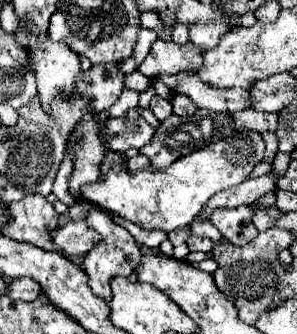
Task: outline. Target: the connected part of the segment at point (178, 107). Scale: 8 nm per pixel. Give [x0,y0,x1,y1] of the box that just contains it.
[171,95,197,117]

